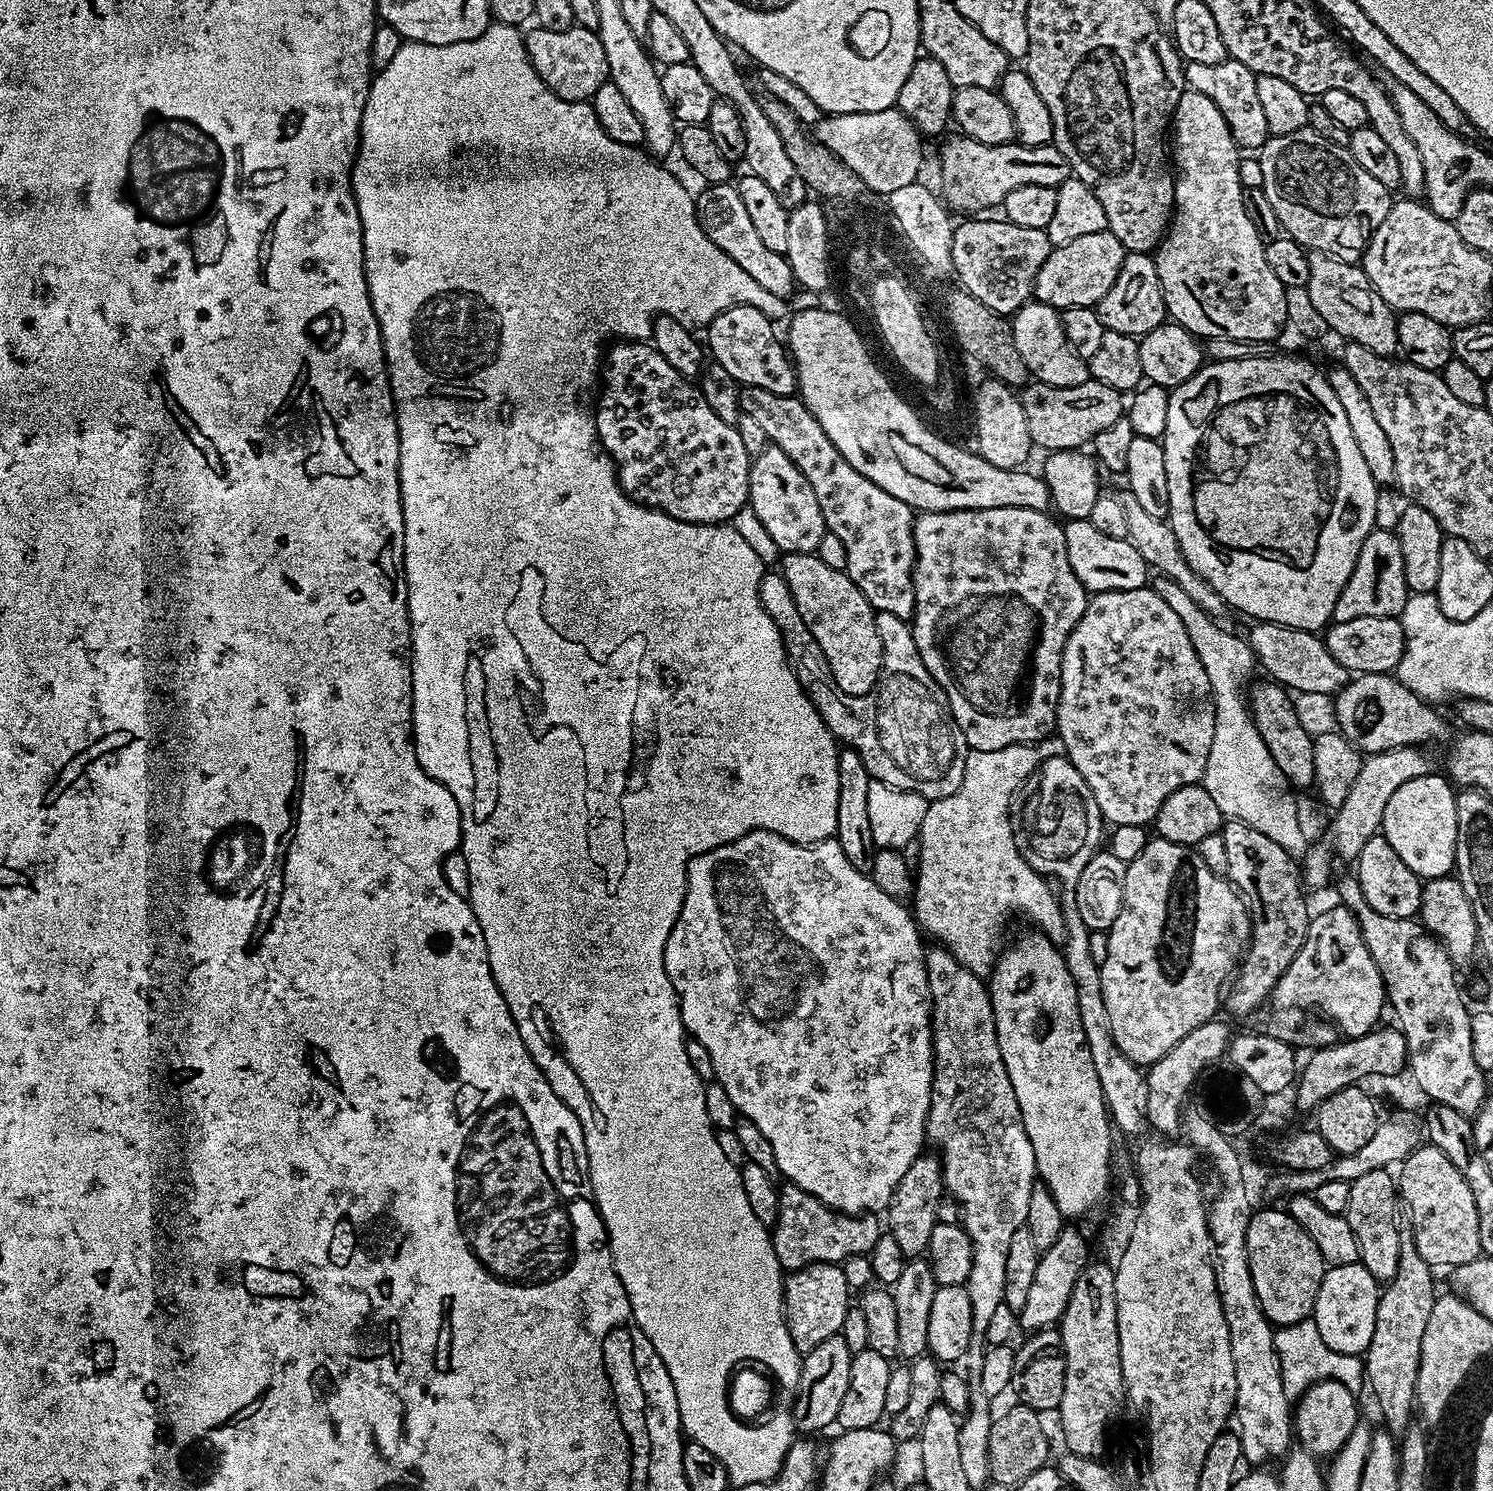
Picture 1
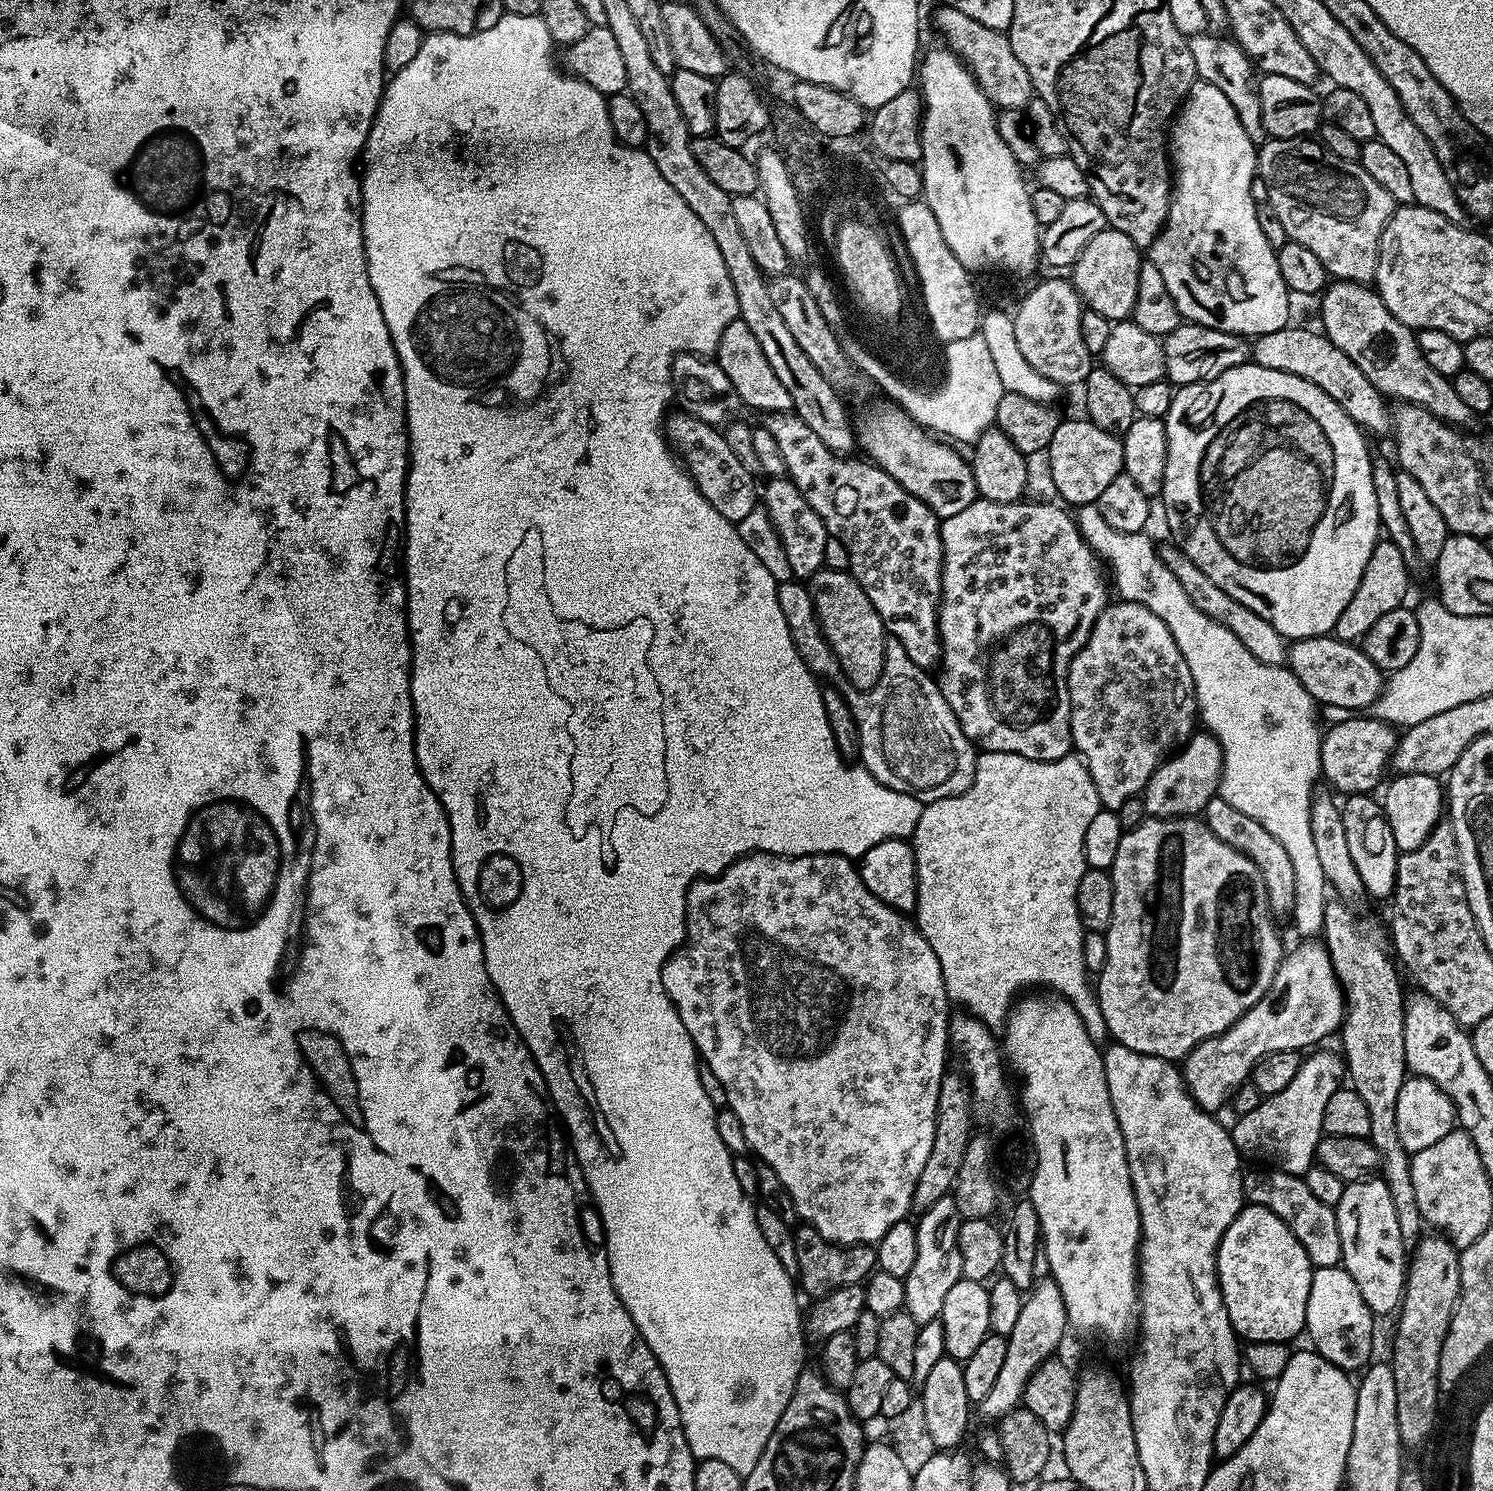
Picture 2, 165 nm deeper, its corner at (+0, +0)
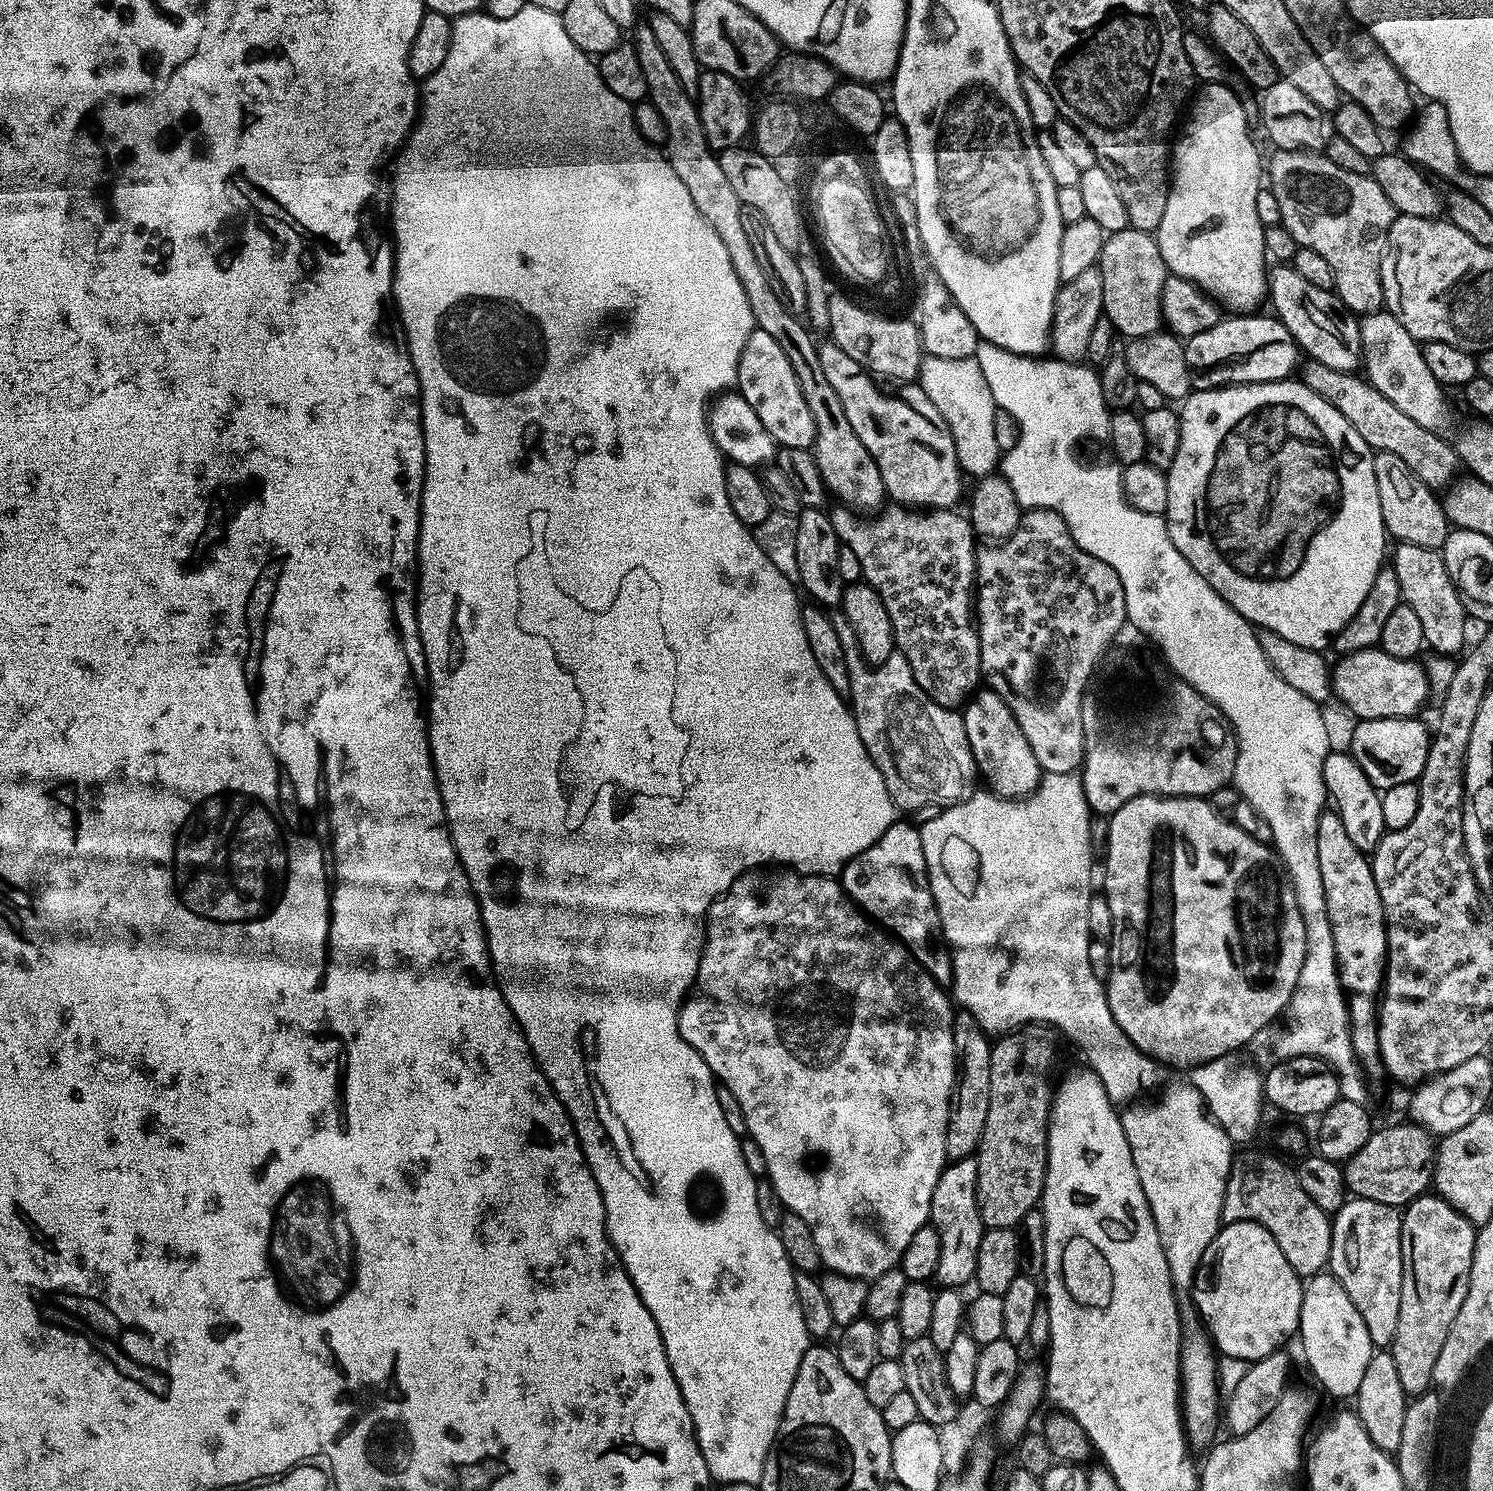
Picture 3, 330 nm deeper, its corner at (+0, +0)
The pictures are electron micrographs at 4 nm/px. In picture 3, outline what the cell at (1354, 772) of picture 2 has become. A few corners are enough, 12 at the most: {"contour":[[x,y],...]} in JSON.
{"contour":[[1420,718],[1360,720],[1350,755],[1381,790],[1416,782],[1430,728]]}

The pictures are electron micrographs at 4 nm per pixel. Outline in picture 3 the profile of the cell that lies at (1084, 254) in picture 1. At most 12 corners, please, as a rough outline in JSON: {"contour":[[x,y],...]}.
{"contour":[[1155,235],[1102,246],[1104,316],[1121,337],[1161,331],[1170,273]]}

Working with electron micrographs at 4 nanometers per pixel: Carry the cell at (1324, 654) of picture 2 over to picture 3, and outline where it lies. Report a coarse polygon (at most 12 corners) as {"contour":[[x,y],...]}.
{"contour":[[1379,646],[1341,655],[1332,689],[1356,718],[1412,718],[1428,669]]}

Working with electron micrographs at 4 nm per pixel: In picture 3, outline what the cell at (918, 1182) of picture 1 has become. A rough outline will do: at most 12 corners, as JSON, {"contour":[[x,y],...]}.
{"contour":[[963,1010],[952,1017],[956,1087],[949,1161],[975,1156],[990,1110],[993,1041]]}

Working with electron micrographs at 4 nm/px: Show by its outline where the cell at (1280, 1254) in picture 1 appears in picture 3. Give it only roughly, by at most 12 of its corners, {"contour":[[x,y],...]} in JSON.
{"contour":[[1258,1222],[1224,1224],[1190,1289],[1220,1356],[1297,1335],[1305,1281]]}

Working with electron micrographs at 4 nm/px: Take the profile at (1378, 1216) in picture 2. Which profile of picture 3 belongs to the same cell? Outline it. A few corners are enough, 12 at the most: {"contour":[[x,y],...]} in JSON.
{"contour":[[1349,1198],[1328,1268],[1373,1345],[1402,1306],[1402,1215]]}

